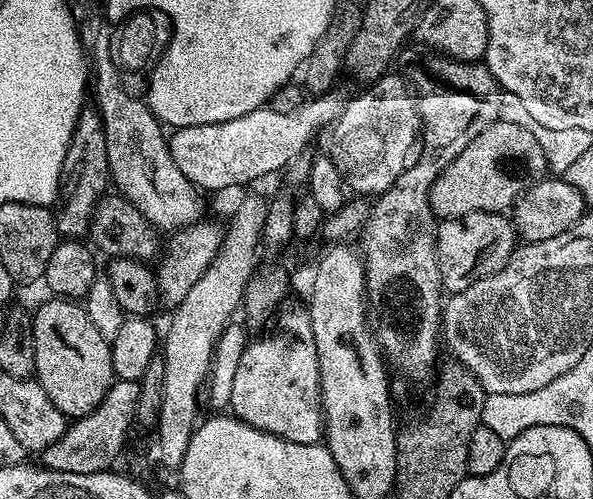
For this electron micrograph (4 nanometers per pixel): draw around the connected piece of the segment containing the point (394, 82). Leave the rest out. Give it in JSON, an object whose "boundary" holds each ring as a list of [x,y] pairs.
{"boundary":[[[401,75],[379,76],[369,88],[370,92],[362,92],[359,96],[351,98],[346,103],[346,109],[334,121],[334,137],[330,140],[328,154],[332,162],[336,162],[336,170],[340,170],[343,181],[351,193],[363,192],[366,195],[363,197],[374,198],[388,191],[392,182],[396,182],[396,178],[400,178],[400,174],[408,166],[422,131],[422,119],[418,117],[417,99],[409,83]]]}

